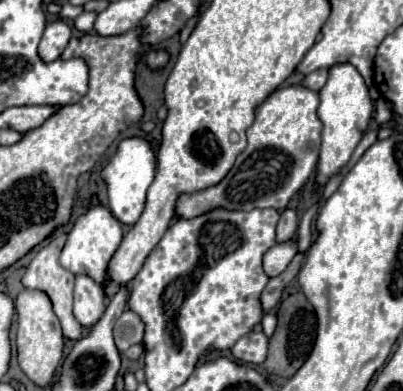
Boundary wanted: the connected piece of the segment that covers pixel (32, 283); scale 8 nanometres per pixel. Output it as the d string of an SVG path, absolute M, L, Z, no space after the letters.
M65 234L53 238L51 244L45 246L45 248L31 260L31 264L29 264L29 268L27 268L27 272L25 272L25 276L23 276L21 282L23 282L23 286L25 286L27 290L41 290L41 292L45 292L45 294L49 296L49 300L51 300L51 304L53 304L53 312L55 312L55 316L57 316L59 322L61 322L63 336L69 338L69 340L77 340L77 338L83 336L83 328L81 328L81 324L79 324L79 322L75 320L75 316L73 316L73 286L75 286L75 276L73 276L69 270L65 270L65 268L61 266L61 262L59 262L59 254L61 254L63 246L65 246Z

